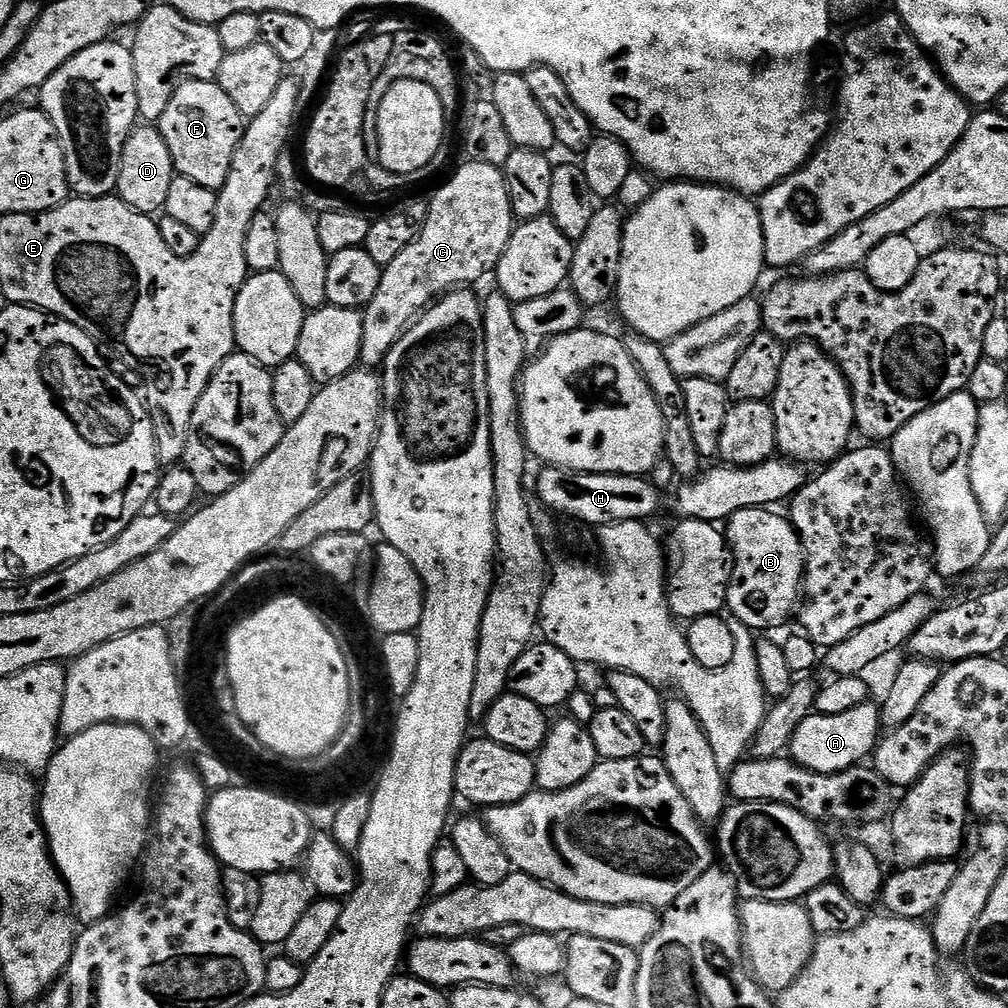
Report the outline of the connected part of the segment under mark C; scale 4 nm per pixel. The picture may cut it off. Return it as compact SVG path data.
M464 162L464 165L449 178L448 184L437 190L436 197L431 197L422 234L381 271L378 291L363 311L364 330L360 364L368 370L379 369L409 324L437 298L461 286L472 286L475 280L482 279L487 272L489 275L502 258L506 242L510 242L512 237L513 227L510 194L506 190L503 171L489 164Z

